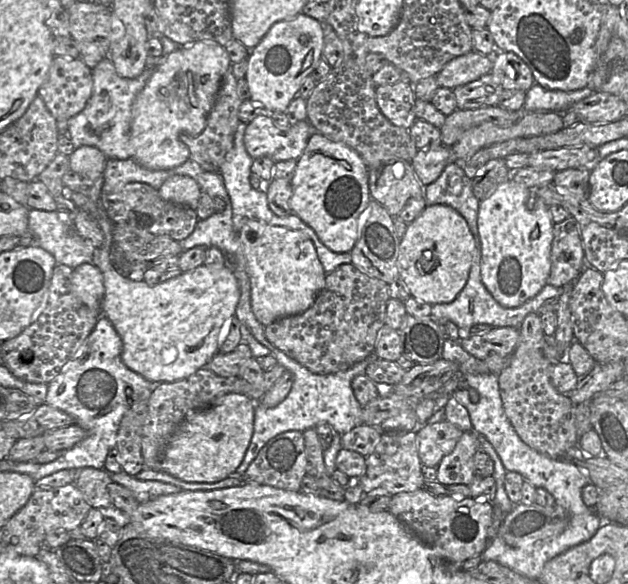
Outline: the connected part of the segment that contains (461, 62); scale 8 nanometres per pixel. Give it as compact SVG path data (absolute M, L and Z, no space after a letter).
M475 51L449 61L435 76L439 87L453 90L490 73L492 55L484 56Z

